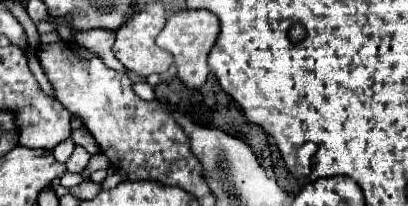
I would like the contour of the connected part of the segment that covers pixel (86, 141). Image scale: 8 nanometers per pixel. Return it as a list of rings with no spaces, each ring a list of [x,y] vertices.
[[[75,129],[73,133],[71,133],[71,139],[73,139],[73,143],[75,145],[81,145],[81,147],[85,147],[91,155],[95,155],[95,153],[99,153],[101,149],[99,149],[99,145],[97,145],[97,141],[93,139],[93,135],[87,131],[87,129]]]

